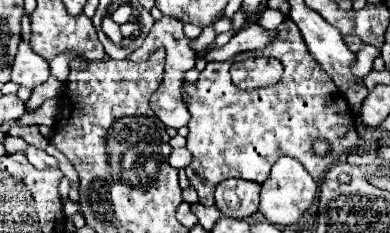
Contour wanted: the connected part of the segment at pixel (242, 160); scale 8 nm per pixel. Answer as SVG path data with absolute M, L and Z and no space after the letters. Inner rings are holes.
M286 18L278 26L278 38L276 38L276 42L272 42L272 46L267 46L262 50L240 53L234 57L234 60L208 62L208 66L200 72L200 78L198 78L194 90L192 92L188 90L188 96L190 96L188 110L190 110L192 118L188 122L190 134L186 138L186 148L192 152L194 158L192 158L192 164L186 168L186 176L190 180L190 186L198 192L200 202L206 206L214 204L212 202L214 188L226 178L244 178L244 180L252 180L252 182L262 184L268 178L272 164L280 156L296 158L316 182L322 182L324 174L340 160L340 156L348 148L358 146L356 122L354 122L354 116L350 112L350 106L348 106L344 94L336 88L332 78L328 78L328 74L324 74L324 70L320 70L320 66L316 66L316 62L312 62L312 56L308 54L308 48L304 46L302 34L290 18ZM253 55L278 58L284 66L282 80L270 88L248 90L248 92L238 90L234 86L234 82L230 80L228 68L233 62L246 60ZM318 138L326 138L332 144L332 152L326 154L324 158L318 158L312 152L312 142Z

